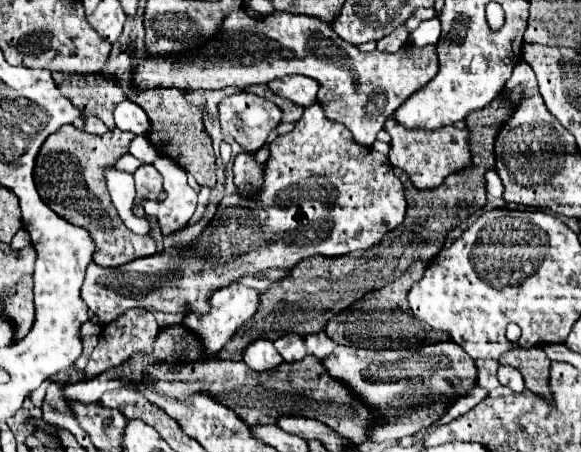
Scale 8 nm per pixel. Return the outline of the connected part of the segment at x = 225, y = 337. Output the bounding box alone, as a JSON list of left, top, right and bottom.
[181,283,259,357]

